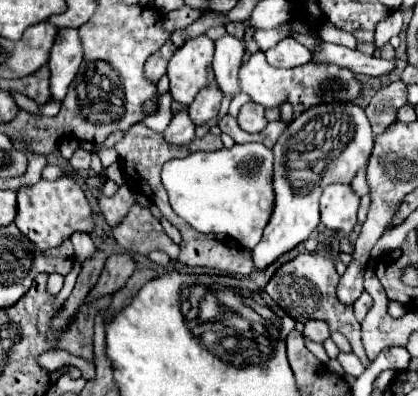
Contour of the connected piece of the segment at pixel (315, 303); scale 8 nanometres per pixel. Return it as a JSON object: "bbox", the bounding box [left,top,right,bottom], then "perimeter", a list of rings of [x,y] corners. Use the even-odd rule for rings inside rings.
{"bbox":[265,253,371,367],"perimeter":[[[301,253],[295,259],[283,263],[273,277],[269,279],[265,291],[271,299],[275,299],[279,303],[281,309],[287,311],[287,315],[291,315],[295,321],[311,321],[311,319],[321,319],[329,325],[331,331],[339,331],[347,337],[347,341],[351,343],[355,355],[361,359],[361,363],[365,367],[371,365],[369,357],[365,355],[363,343],[361,343],[361,323],[355,319],[353,315],[353,307],[343,305],[337,297],[337,283],[339,283],[339,275],[335,271],[333,259],[329,255],[321,255],[321,253]]]}

